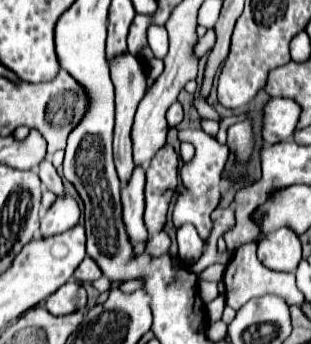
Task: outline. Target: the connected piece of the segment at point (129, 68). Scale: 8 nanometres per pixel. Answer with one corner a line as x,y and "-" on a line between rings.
125,52
115,56
109,62
111,68
111,82
115,86
115,138
113,138
113,158
115,158
115,168
117,174
121,178
121,182
125,184
125,180
129,180
135,164
133,164
133,156
131,156
131,126
133,126
133,116
137,110
137,104
141,102
141,98
145,96
145,72
141,72
141,64
137,60
137,56

